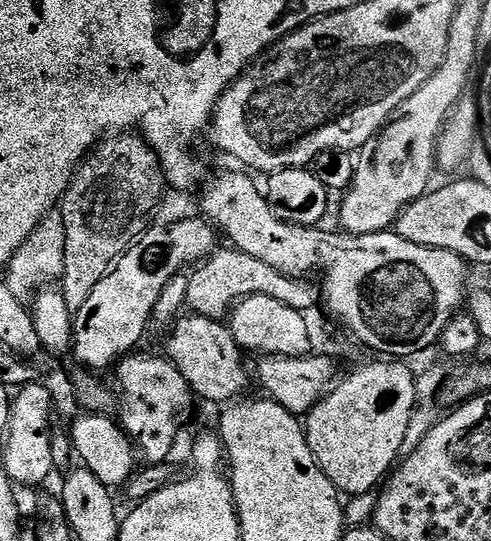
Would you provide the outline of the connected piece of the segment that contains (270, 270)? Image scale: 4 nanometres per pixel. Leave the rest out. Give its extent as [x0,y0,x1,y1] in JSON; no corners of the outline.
[186,246,318,320]

